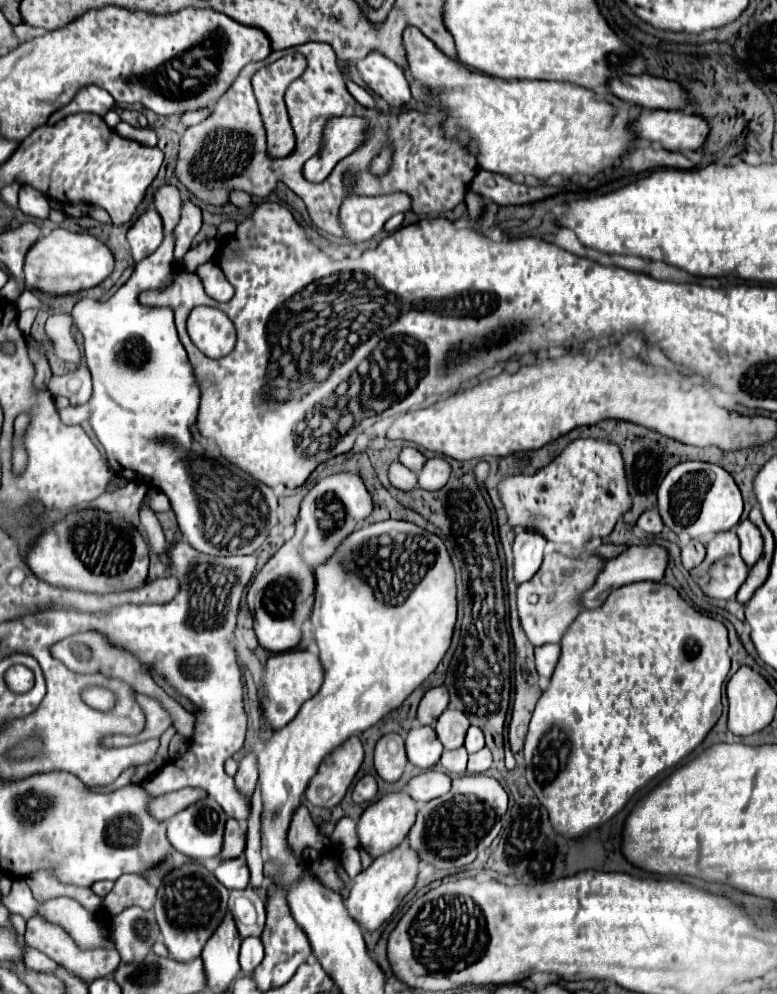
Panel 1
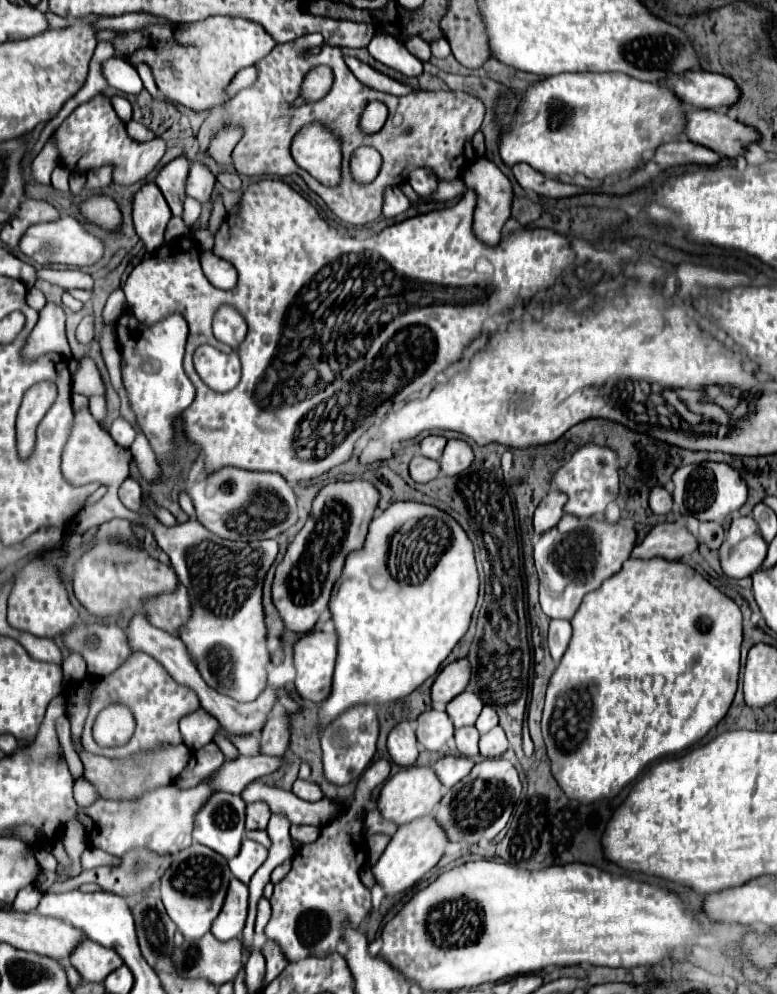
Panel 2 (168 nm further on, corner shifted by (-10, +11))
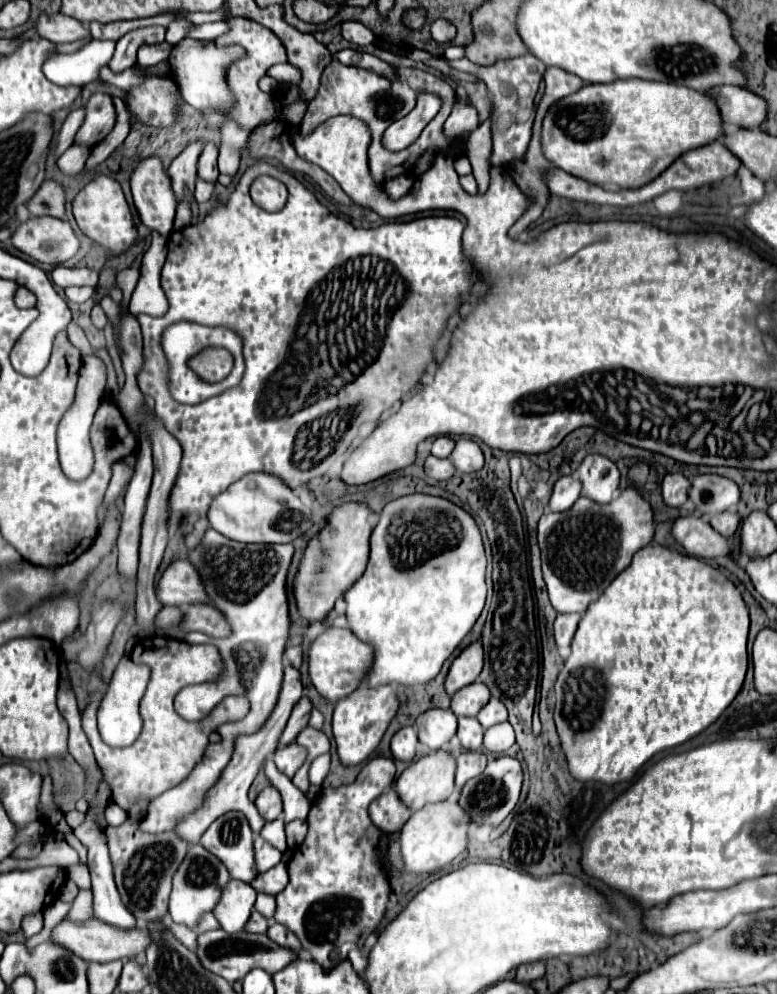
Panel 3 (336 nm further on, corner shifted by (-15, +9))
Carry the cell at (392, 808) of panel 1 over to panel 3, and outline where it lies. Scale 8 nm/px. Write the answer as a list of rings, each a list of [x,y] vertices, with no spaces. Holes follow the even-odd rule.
[[[447,749],[431,751],[413,761],[397,779],[395,791],[401,801],[417,811],[427,803],[437,803],[453,793],[455,757]]]

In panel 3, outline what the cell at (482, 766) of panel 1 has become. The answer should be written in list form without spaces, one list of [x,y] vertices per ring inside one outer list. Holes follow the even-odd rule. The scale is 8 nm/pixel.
[[[509,721],[493,725],[485,731],[485,739],[483,739],[483,747],[491,753],[503,753],[507,751],[511,745],[515,743],[515,733]]]

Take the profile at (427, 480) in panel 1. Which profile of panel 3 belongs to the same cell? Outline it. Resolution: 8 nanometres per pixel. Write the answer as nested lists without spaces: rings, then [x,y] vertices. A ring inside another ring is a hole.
[[[459,439],[451,453],[451,461],[457,471],[473,473],[483,467],[483,451],[473,439]]]

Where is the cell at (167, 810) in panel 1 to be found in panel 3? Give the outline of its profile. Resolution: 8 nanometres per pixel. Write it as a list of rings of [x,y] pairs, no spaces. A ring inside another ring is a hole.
[[[289,743],[289,745],[277,747],[275,765],[281,773],[285,773],[287,777],[293,777],[295,771],[305,763],[305,757],[307,757],[305,747],[301,747],[299,743]]]

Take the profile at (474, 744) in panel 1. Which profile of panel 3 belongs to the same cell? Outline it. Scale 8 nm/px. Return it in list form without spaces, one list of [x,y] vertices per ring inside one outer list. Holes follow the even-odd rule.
[[[491,697],[489,703],[477,713],[477,721],[479,721],[485,729],[491,727],[491,725],[495,725],[495,723],[503,723],[503,721],[507,721],[507,709],[505,709],[503,701]]]

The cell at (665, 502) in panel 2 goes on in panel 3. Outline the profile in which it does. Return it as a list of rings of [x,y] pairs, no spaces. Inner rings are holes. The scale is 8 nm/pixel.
[[[667,473],[663,479],[663,499],[671,507],[681,507],[687,501],[691,481],[681,473]]]

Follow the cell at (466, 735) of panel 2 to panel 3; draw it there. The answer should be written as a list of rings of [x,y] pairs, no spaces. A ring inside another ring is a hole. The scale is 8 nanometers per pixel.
[[[459,717],[457,737],[461,739],[461,745],[465,749],[479,751],[483,743],[483,727],[475,717]]]

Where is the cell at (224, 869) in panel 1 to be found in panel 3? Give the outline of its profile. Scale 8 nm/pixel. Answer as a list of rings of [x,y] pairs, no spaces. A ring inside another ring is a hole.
[[[255,835],[255,859],[257,859],[257,871],[265,873],[267,869],[275,867],[281,861],[281,851],[269,845],[263,837]]]

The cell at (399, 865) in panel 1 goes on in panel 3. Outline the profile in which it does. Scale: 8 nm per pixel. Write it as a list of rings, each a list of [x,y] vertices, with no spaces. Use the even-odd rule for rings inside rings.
[[[455,799],[425,805],[415,811],[401,829],[403,861],[413,873],[433,873],[451,865],[451,861],[467,849],[467,833],[471,823],[471,815]]]

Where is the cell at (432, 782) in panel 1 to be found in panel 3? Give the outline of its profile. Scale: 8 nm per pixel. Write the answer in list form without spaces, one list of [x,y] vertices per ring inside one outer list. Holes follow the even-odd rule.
[[[463,751],[457,757],[455,785],[463,787],[469,779],[477,777],[485,767],[487,767],[487,755],[483,751]]]

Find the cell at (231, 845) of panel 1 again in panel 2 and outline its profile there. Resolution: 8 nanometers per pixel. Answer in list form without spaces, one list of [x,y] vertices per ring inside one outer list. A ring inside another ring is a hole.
[[[256,803],[256,805],[248,805],[246,807],[246,829],[266,829],[270,819],[270,811],[266,809],[266,805]]]

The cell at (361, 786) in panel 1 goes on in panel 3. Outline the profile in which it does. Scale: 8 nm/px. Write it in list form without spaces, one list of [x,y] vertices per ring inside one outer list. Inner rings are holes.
[[[375,757],[361,769],[353,783],[325,787],[311,805],[305,841],[287,863],[289,885],[277,893],[277,911],[273,919],[289,927],[289,931],[299,937],[301,947],[325,969],[337,965],[337,939],[341,963],[351,945],[343,945],[343,939],[365,939],[377,929],[385,917],[391,893],[389,871],[407,871],[399,851],[399,831],[381,831],[367,813],[369,803],[394,782],[395,773],[392,758]],[[383,837],[389,837],[385,853],[379,847]]]

